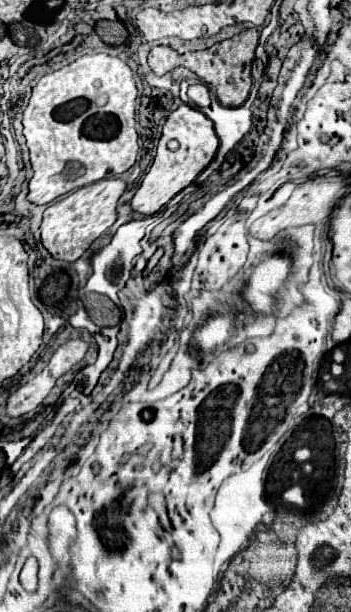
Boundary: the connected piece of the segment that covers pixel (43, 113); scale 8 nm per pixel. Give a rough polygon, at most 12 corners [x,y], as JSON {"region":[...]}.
{"region":[[95,52],[33,88],[27,200],[127,172],[137,86]]}

